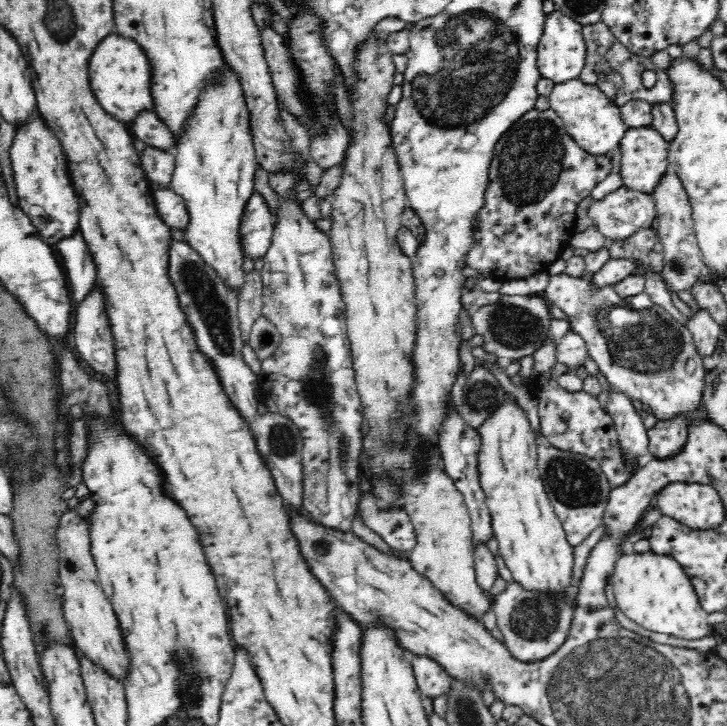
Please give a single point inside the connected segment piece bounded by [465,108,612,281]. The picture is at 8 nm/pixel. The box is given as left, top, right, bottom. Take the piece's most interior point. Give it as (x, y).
(538, 174)

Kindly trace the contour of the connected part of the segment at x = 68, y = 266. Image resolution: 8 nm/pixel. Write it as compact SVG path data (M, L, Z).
M78 228L62 237L56 243L56 248L62 256L70 294L76 302L81 301L97 280L96 265L88 252L88 243Z

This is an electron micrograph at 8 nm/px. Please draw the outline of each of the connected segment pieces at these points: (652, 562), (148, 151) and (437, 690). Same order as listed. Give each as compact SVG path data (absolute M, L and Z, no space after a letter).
M652 550L644 553L623 553L615 562L610 580L618 608L626 618L642 626L644 630L672 634L674 638L684 638L684 640L698 640L710 632L708 613L700 606L691 580L686 576L684 569L672 557L654 554Z
M146 145L146 148L138 153L142 170L149 180L168 186L176 167L176 155L173 150Z
M411 656L410 661L421 694L435 699L446 692L451 676L440 663L426 656Z

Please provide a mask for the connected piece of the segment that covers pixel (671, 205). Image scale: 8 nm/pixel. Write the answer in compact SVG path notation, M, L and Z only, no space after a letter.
M671 171L660 181L656 190L651 194L656 203L658 215L658 236L663 244L663 267L659 271L661 279L664 280L668 292L674 292L679 296L685 296L690 288L693 288L702 278L703 252L700 251L698 239L696 239L695 224L692 216L691 200L688 193L679 180L676 173Z

